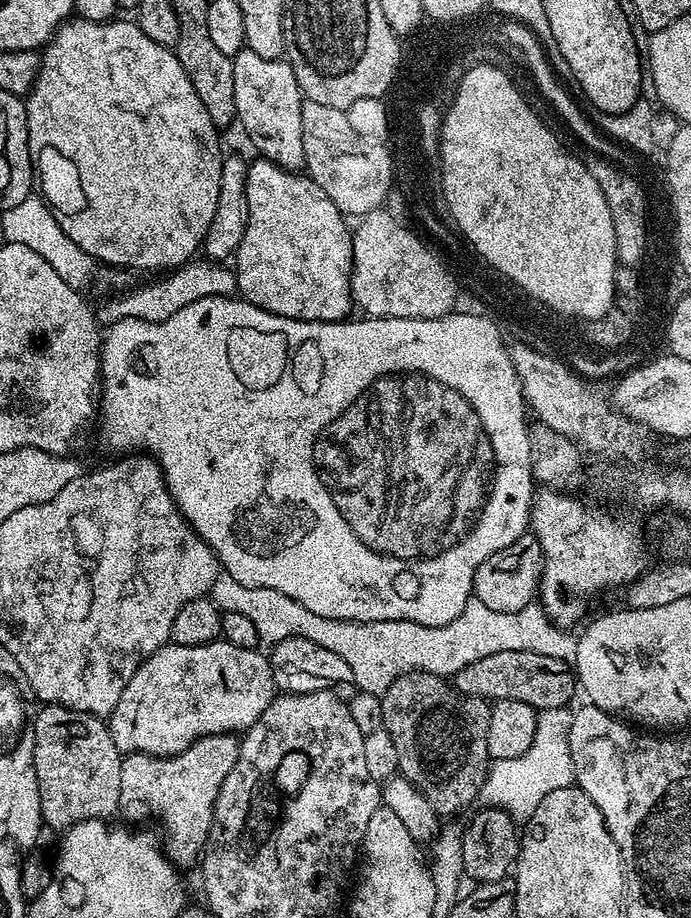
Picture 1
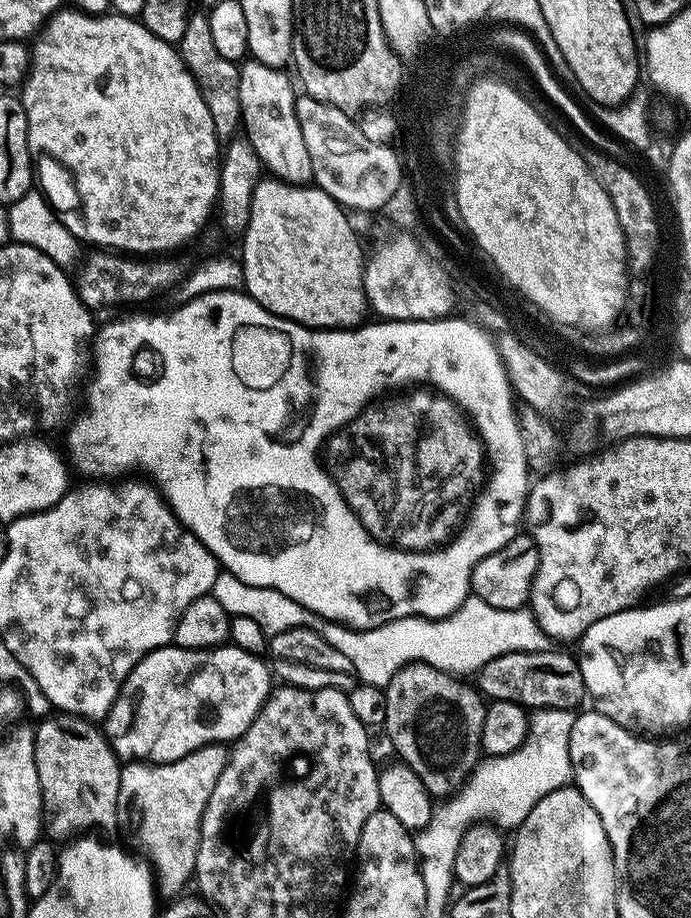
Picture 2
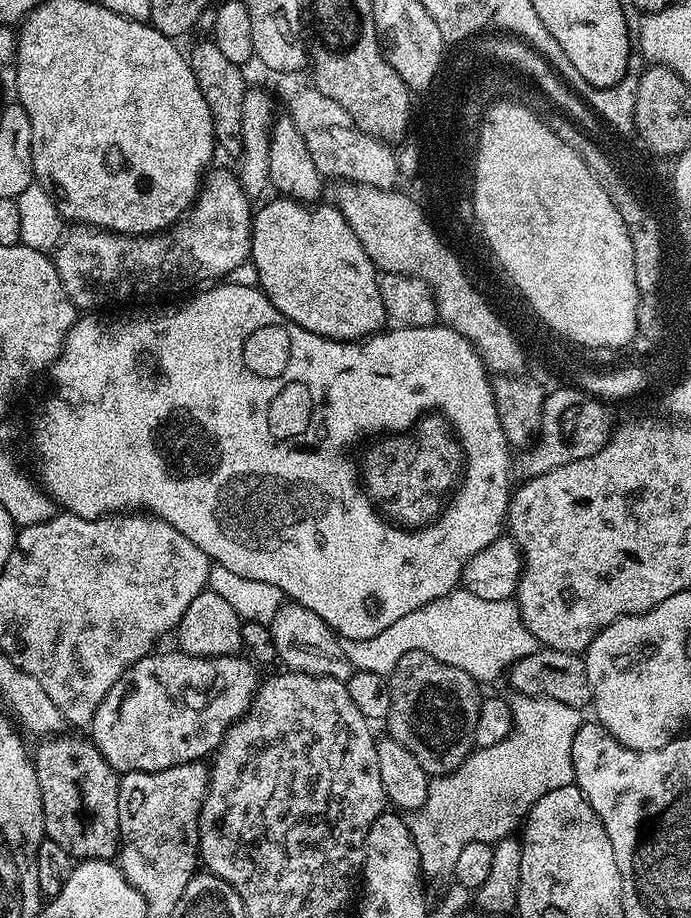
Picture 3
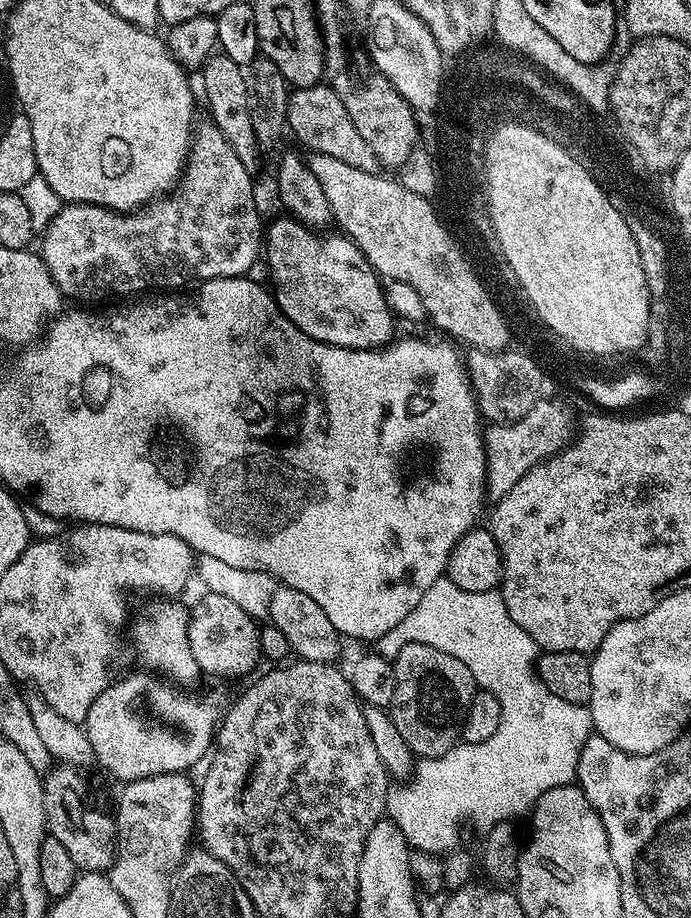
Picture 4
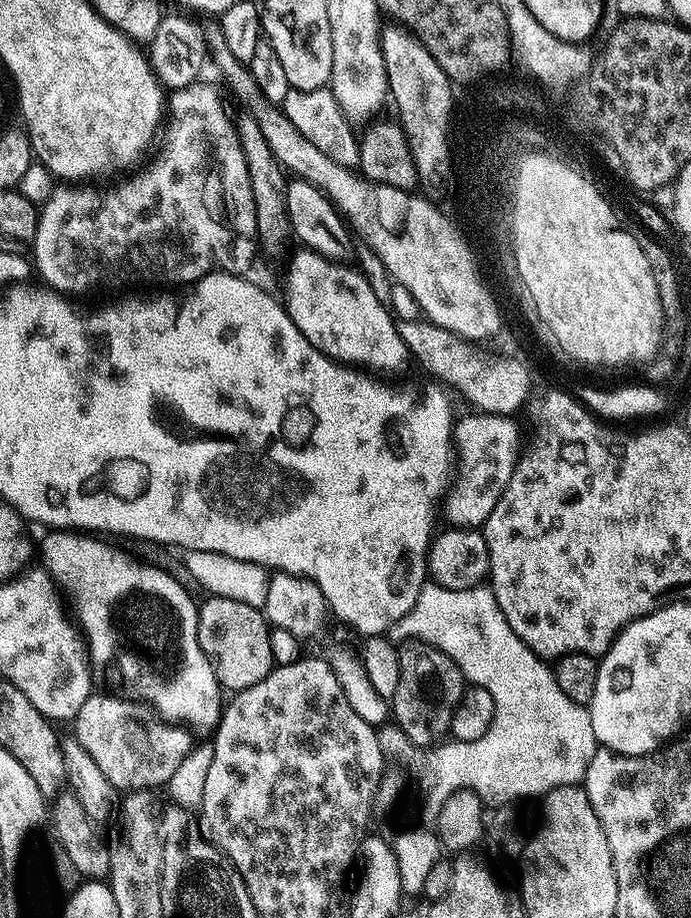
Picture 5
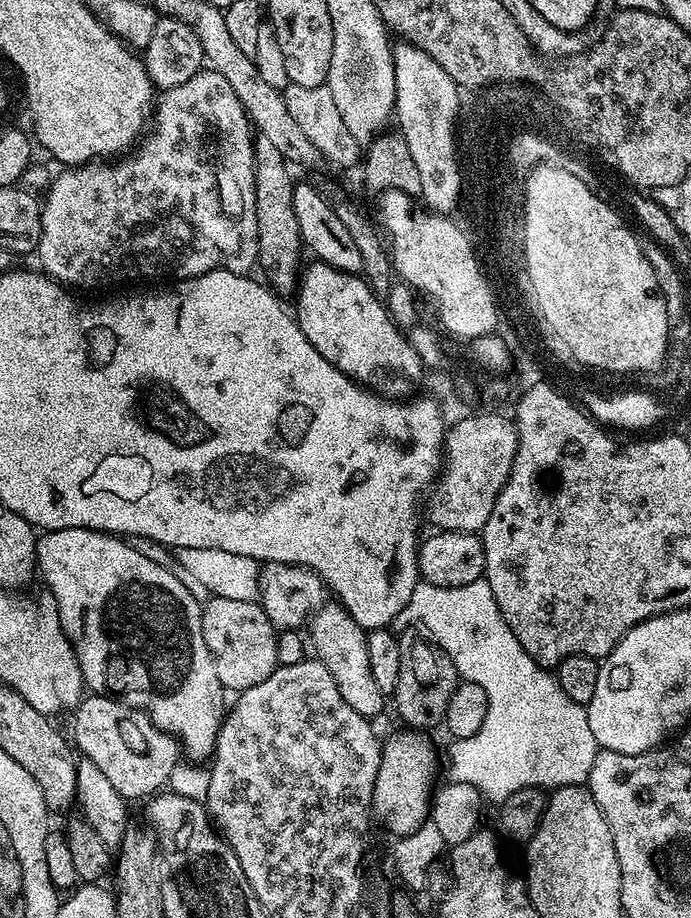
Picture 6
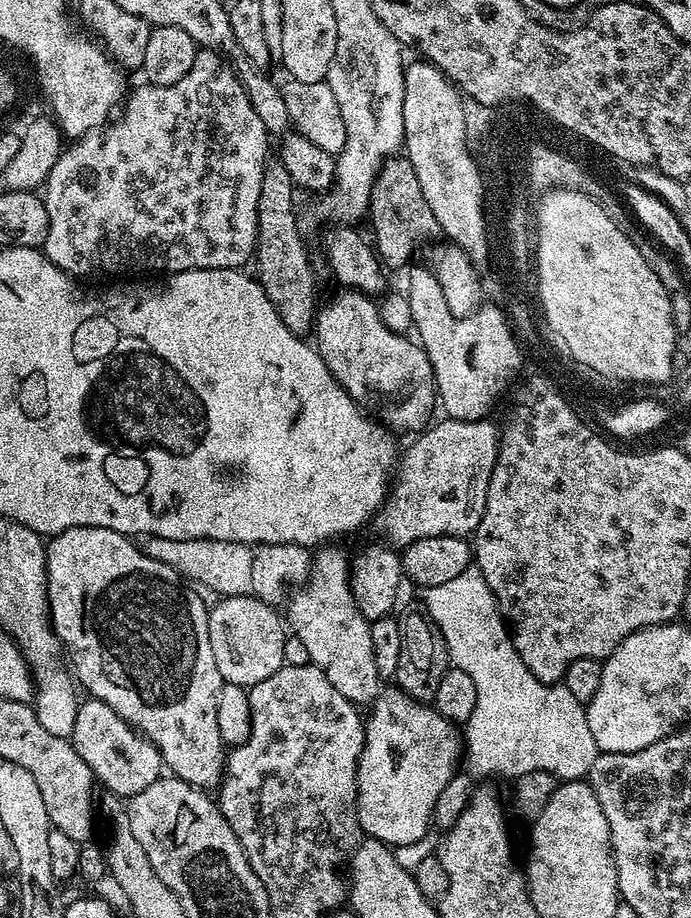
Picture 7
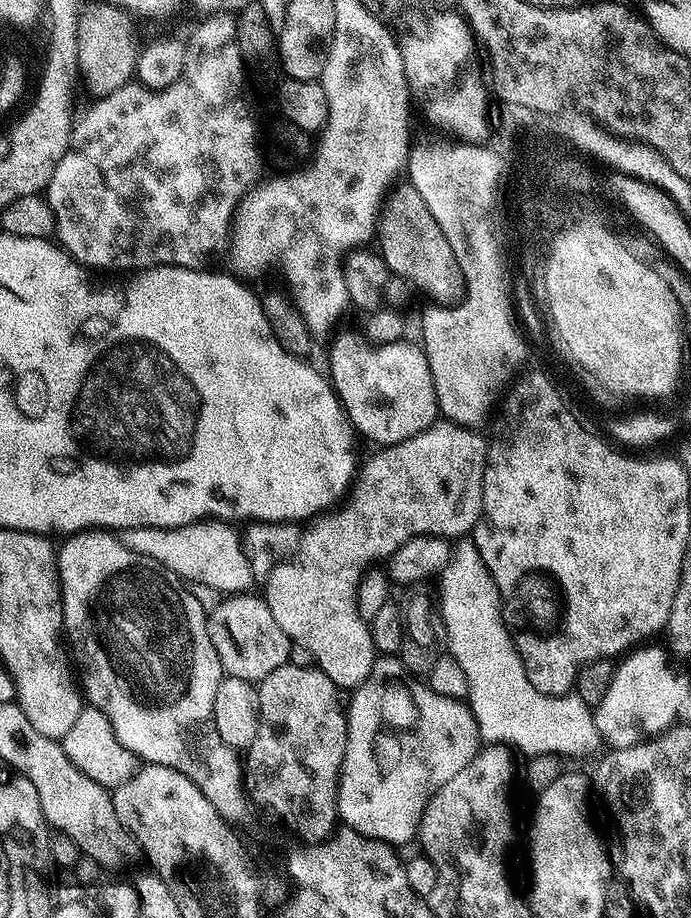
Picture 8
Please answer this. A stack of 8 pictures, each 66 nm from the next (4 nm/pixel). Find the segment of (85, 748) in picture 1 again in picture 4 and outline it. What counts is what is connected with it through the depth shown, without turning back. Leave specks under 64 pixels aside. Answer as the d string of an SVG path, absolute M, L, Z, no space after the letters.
M61 763L59 766L49 767L43 773L44 785L44 822L49 837L57 839L63 849L70 854L74 866L81 873L99 872L107 873L111 869L116 857L116 821L111 811L103 812L94 801L88 797L88 780L83 776L79 767L69 763Z

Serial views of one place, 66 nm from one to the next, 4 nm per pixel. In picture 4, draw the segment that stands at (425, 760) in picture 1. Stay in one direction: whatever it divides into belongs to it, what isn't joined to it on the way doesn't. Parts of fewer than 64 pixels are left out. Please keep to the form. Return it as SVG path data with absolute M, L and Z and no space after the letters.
M410 642L398 650L392 669L394 698L390 715L394 726L398 726L398 734L402 734L406 746L410 746L413 757L446 755L461 743L464 715L478 691L470 666L450 654L442 654L442 650L434 650L434 646Z

